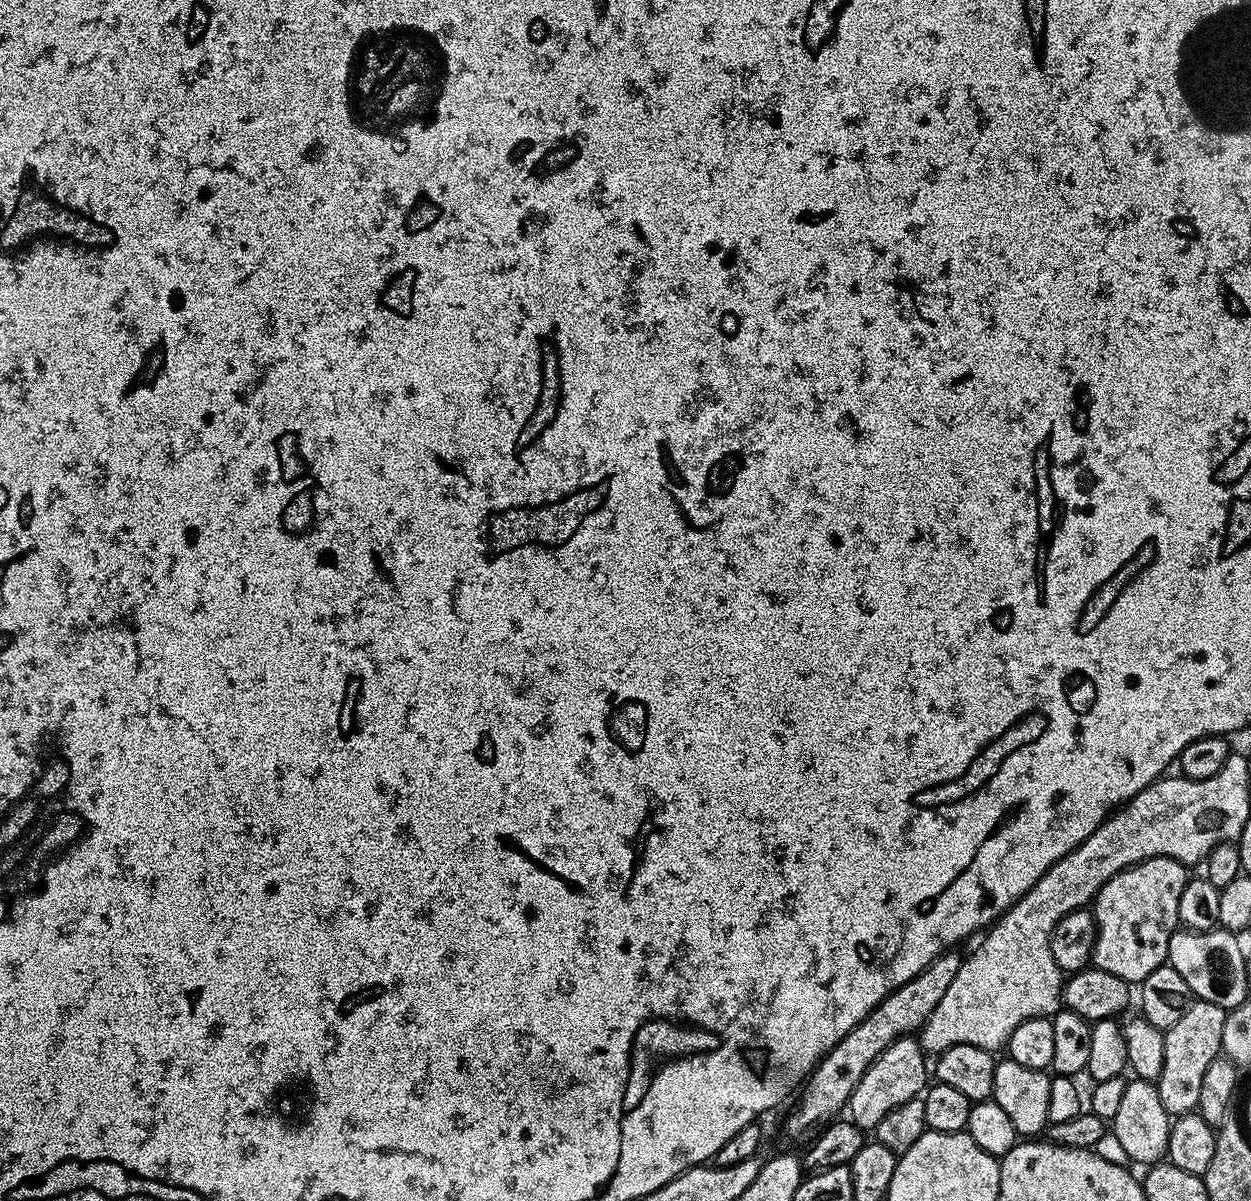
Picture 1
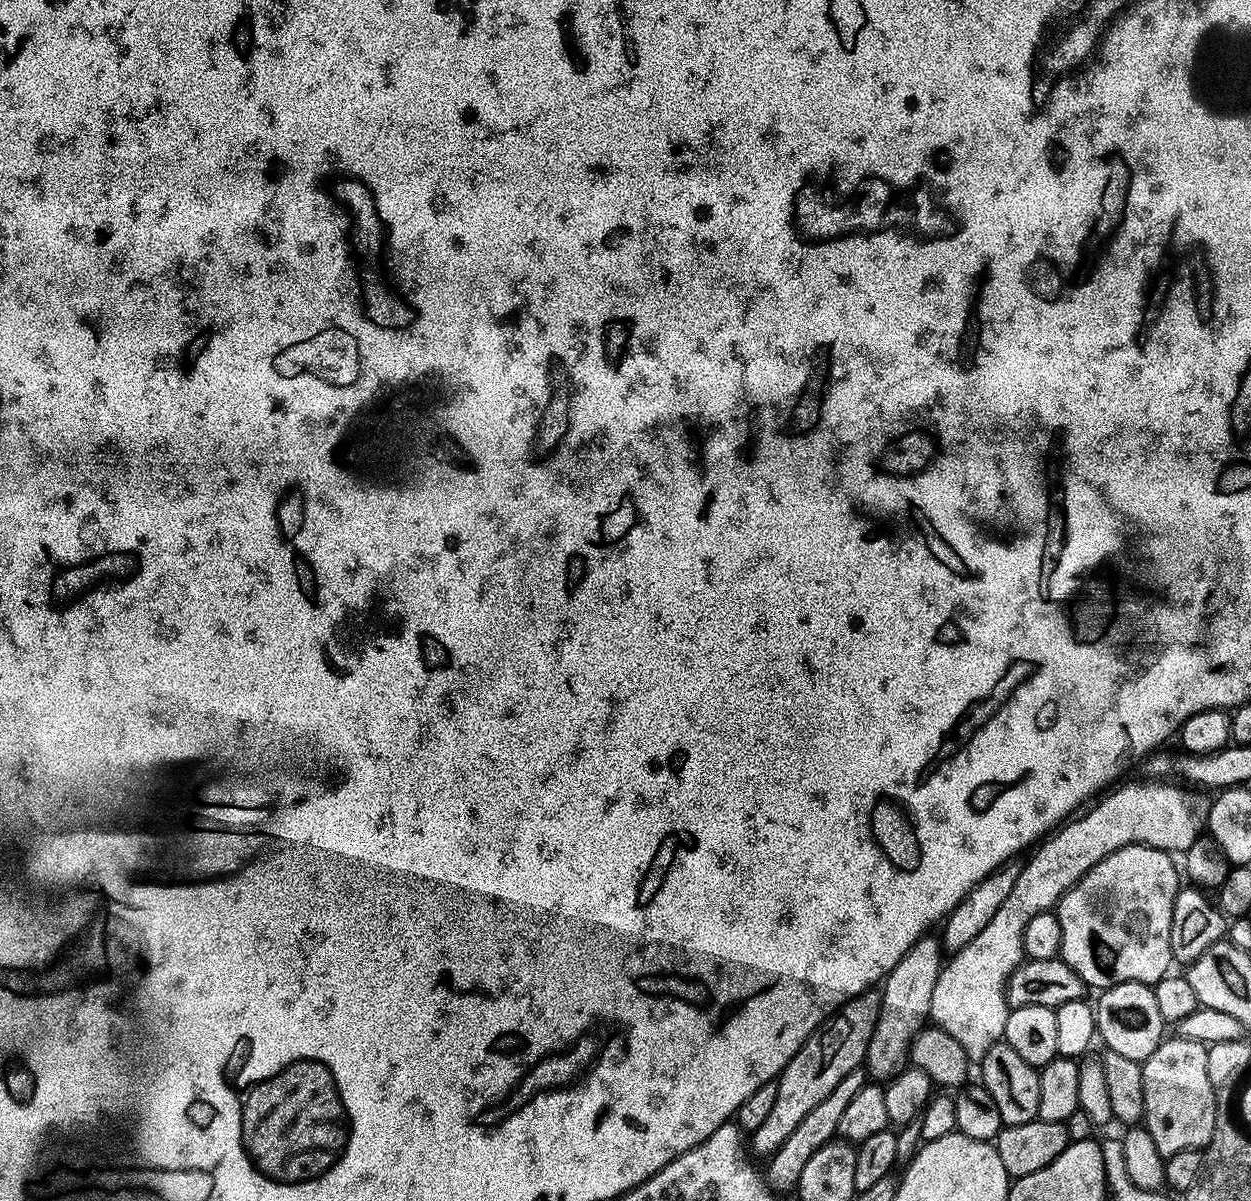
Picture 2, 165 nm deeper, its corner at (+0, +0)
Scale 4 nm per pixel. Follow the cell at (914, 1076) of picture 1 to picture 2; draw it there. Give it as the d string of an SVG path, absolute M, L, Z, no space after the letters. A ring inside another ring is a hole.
M925 934L918 942L914 942L914 946L910 946L910 950L906 950L906 954L902 954L898 966L894 966L894 970L890 970L890 974L884 977L882 987L879 989L880 1006L876 1010L874 1034L870 1034L870 1046L866 1050L863 1063L867 1075L873 1081L887 1082L892 1077L897 1076L909 1063L909 1052L912 1044L916 1036L925 1029L932 1015L934 986L938 982L940 969L944 967L945 963L946 956L942 951L941 941L937 937L935 940L932 934Z

